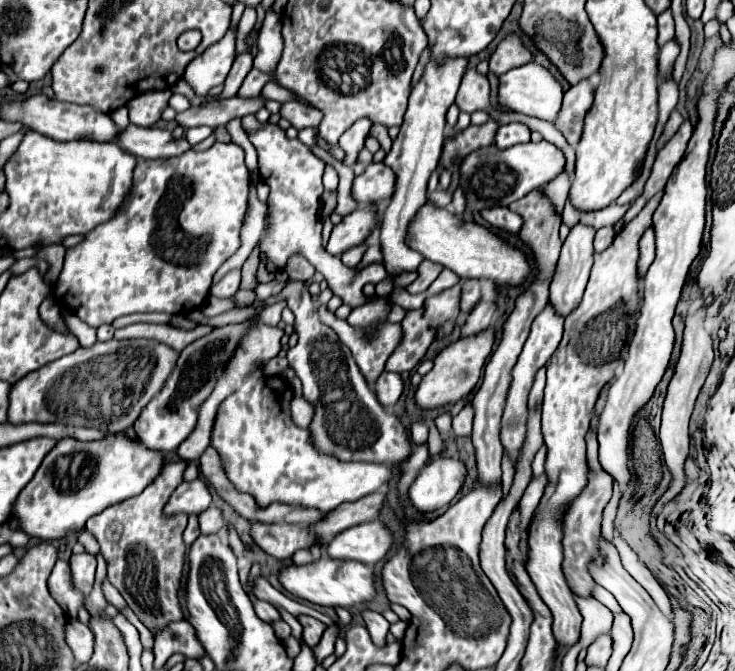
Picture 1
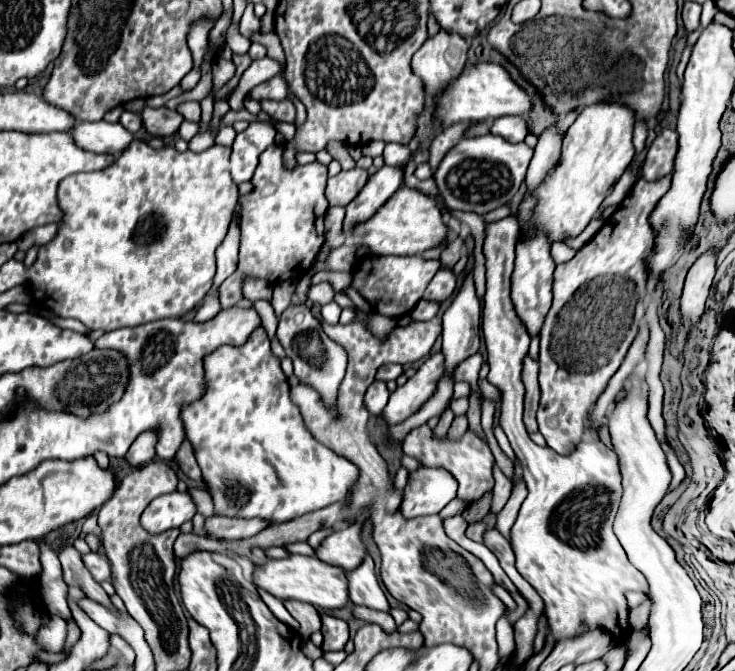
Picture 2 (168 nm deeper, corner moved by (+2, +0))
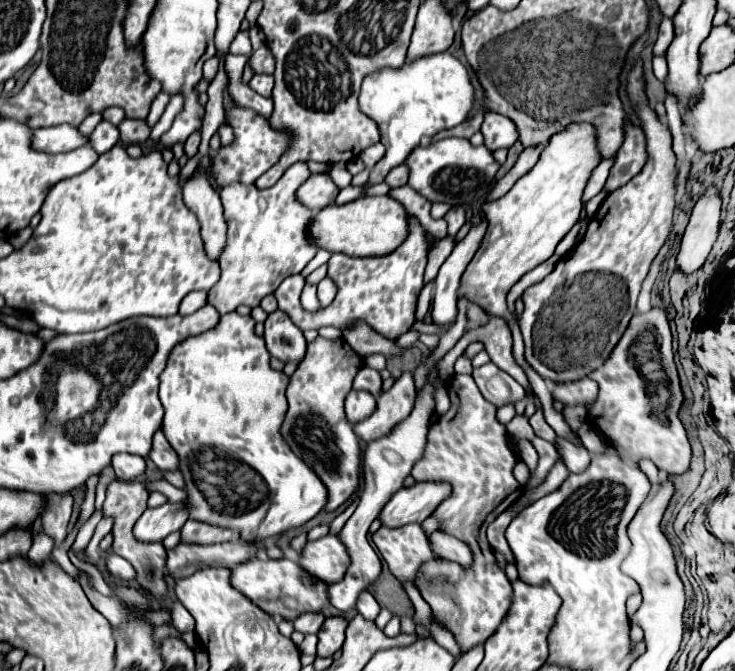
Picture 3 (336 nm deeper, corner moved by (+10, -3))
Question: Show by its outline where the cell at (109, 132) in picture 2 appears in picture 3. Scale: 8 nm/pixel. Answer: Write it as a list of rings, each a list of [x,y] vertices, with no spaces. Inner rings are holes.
[[[56,125],[56,127],[44,127],[34,131],[32,147],[38,151],[48,151],[48,153],[64,153],[64,151],[74,151],[76,147],[86,147],[88,137],[80,133],[78,127],[74,125]]]

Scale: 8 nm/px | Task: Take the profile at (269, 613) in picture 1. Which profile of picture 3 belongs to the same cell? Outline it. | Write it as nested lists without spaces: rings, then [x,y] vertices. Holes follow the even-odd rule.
[[[304,613],[304,615],[298,615],[296,617],[296,631],[300,633],[318,633],[318,629],[322,627],[324,623],[324,615],[322,613]]]

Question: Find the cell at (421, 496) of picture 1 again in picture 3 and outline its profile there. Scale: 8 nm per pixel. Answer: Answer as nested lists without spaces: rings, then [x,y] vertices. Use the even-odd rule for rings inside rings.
[[[414,483],[412,487],[402,487],[394,497],[384,505],[380,513],[382,525],[402,527],[408,523],[422,523],[426,517],[436,511],[436,507],[448,499],[450,487],[448,483]]]

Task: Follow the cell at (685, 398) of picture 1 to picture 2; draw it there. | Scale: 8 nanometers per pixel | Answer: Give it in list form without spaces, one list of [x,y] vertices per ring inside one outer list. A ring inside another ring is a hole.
[[[710,248],[704,254],[700,254],[686,274],[686,284],[682,294],[682,320],[686,328],[698,322],[704,312],[704,302],[708,298],[712,278],[716,273],[716,252],[718,248]]]

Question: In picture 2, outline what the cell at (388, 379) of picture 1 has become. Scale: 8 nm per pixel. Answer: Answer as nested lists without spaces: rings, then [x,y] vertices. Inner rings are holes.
[[[374,382],[368,386],[368,390],[364,394],[364,406],[370,412],[370,416],[382,414],[384,406],[388,404],[388,396],[390,396],[390,392],[384,382]]]

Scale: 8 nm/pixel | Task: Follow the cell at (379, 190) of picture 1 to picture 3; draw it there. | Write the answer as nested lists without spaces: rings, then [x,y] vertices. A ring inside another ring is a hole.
[[[320,173],[310,175],[310,179],[298,189],[298,199],[316,213],[320,211],[320,207],[328,207],[328,203],[334,203],[338,191],[340,189],[332,181],[332,177],[328,173]]]

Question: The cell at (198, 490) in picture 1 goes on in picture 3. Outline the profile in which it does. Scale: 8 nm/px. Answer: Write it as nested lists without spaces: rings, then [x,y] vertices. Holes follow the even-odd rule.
[[[164,503],[156,509],[146,509],[134,525],[134,535],[138,541],[154,543],[164,541],[172,531],[180,531],[186,523],[190,511],[184,503]]]

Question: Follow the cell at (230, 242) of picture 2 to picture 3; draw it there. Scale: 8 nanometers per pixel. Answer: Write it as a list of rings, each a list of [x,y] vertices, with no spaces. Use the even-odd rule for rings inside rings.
[[[208,155],[200,161],[200,171],[184,185],[184,203],[198,215],[202,225],[202,239],[208,251],[208,259],[218,261],[220,251],[224,251],[228,223],[224,219],[224,207],[220,203],[220,195],[210,187],[206,179],[208,169]]]

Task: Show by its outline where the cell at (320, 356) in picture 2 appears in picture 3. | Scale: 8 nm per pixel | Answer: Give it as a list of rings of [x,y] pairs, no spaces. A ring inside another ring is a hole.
[[[276,309],[274,313],[268,315],[264,325],[266,325],[264,341],[270,355],[284,363],[292,361],[300,365],[306,355],[306,339],[302,331],[292,323],[292,319],[284,311]]]

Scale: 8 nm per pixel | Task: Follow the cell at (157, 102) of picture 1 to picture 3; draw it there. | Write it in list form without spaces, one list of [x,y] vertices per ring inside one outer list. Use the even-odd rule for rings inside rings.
[[[102,121],[94,133],[90,135],[90,145],[98,151],[98,153],[106,153],[110,151],[116,143],[120,141],[120,131],[116,125],[112,125],[110,121]]]

